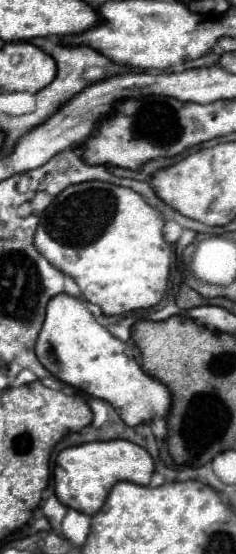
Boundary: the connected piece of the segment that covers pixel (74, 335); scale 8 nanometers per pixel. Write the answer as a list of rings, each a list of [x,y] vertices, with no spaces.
[[[63,293],[51,299],[35,351],[47,371],[75,389],[109,401],[129,427],[151,423],[155,417],[167,419],[171,411],[171,391],[159,379],[147,375],[133,359],[131,347],[101,327],[89,313],[87,303],[77,297]]]

